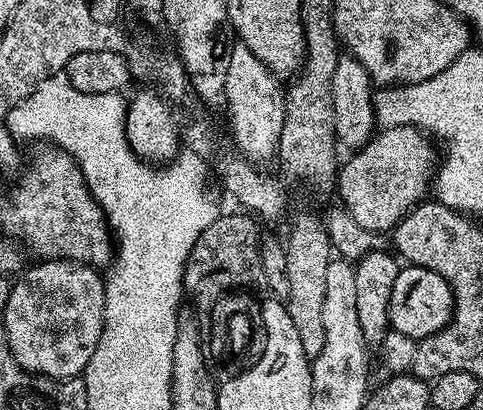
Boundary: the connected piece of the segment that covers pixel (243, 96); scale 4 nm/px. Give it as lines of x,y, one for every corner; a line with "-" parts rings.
235,44
230,55
229,70
226,71
224,99
228,109
228,121
232,124
235,147
249,161
266,163
277,156
284,122
285,90
279,78
271,73
260,59
245,45

